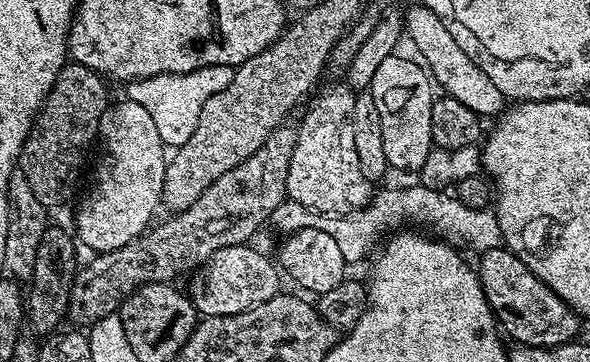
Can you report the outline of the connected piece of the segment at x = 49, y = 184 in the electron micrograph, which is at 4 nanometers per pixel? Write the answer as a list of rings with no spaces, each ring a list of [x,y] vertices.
[[[69,63],[55,79],[45,104],[41,106],[37,120],[33,123],[33,129],[27,135],[25,146],[21,148],[19,172],[27,179],[27,183],[31,183],[31,191],[35,191],[39,203],[43,203],[46,207],[54,207],[53,205],[61,205],[64,201],[71,200],[73,192],[77,189],[77,180],[81,177],[81,164],[84,163],[89,148],[92,145],[94,148],[100,131],[100,120],[103,119],[105,109],[111,104],[109,89],[105,85],[108,85],[106,78],[96,73],[94,69]]]

